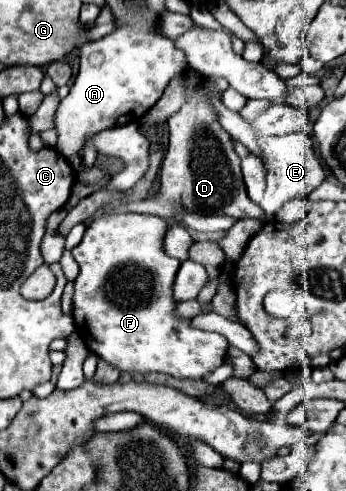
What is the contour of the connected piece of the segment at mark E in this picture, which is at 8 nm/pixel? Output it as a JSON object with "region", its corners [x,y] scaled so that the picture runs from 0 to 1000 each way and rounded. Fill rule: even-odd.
{"region":[[[861,267],[844,273],[821,275],[746,275],[746,279],[766,281],[769,297],[757,295],[749,310],[749,320],[780,322],[792,326],[792,346],[769,350],[769,385],[757,395],[757,407],[769,399],[769,391],[786,391],[792,407],[821,407],[815,424],[832,409],[850,403],[887,401],[908,383],[919,383],[936,367],[942,367],[942,338],[919,314],[913,289],[902,281],[902,273],[890,269]],[[844,281],[844,289],[835,287]]]}

